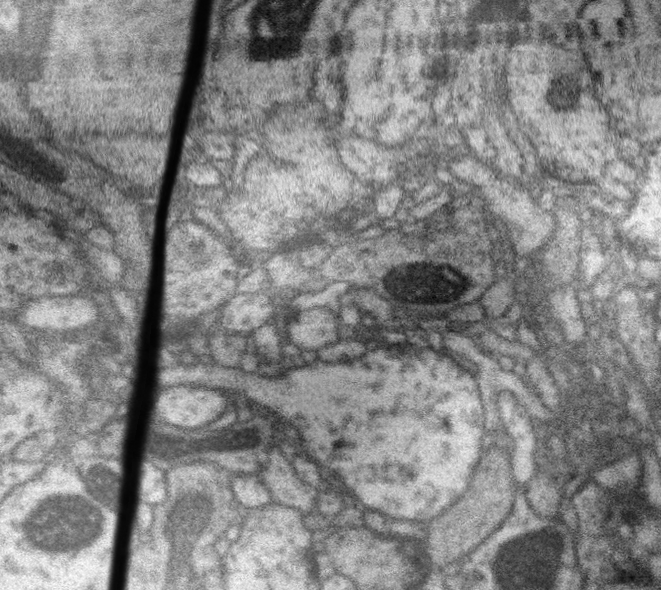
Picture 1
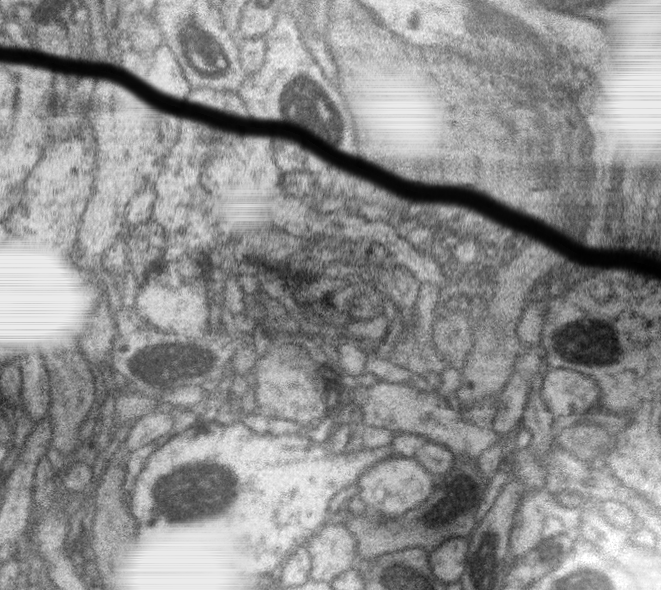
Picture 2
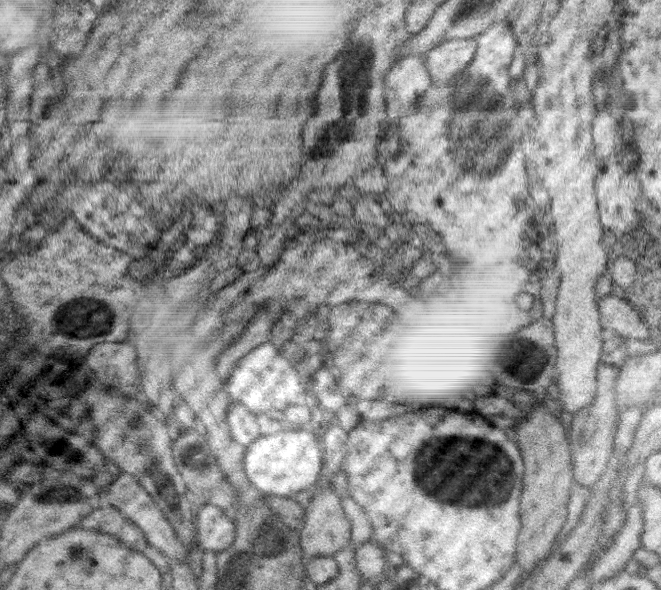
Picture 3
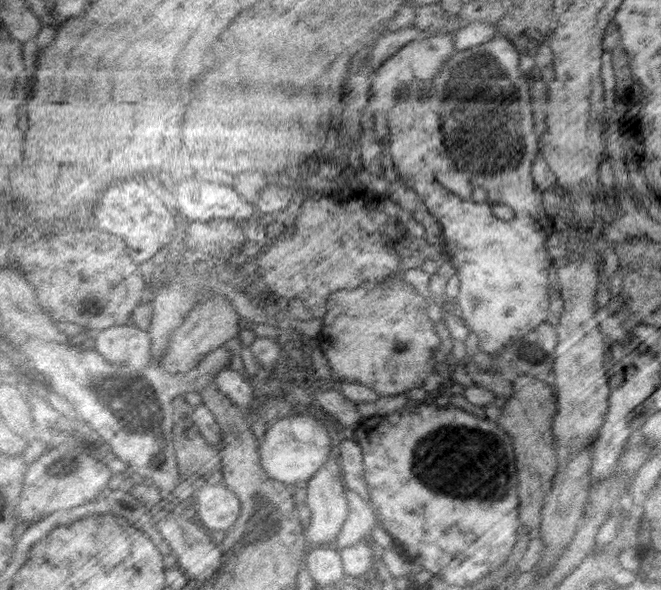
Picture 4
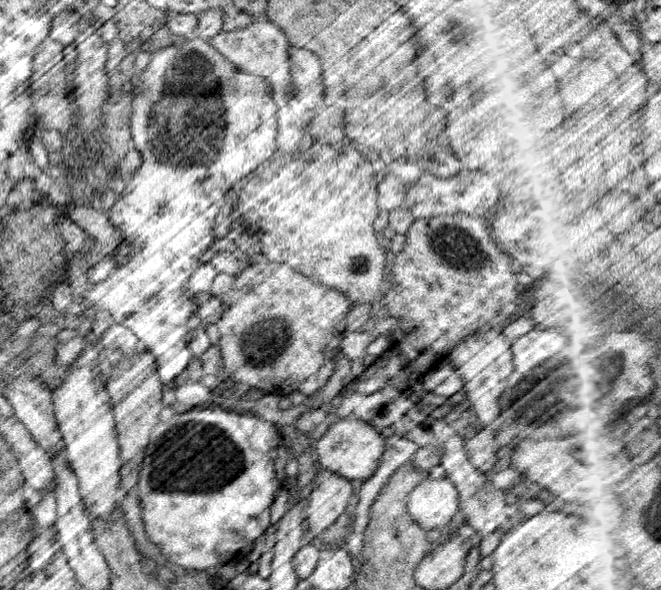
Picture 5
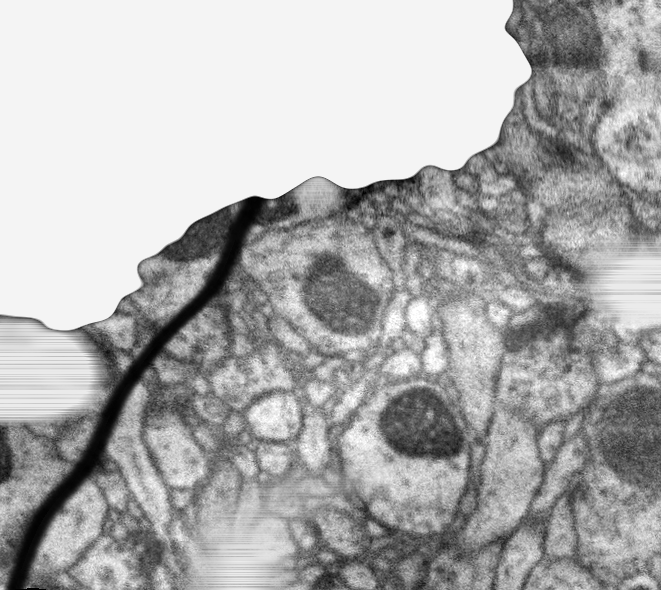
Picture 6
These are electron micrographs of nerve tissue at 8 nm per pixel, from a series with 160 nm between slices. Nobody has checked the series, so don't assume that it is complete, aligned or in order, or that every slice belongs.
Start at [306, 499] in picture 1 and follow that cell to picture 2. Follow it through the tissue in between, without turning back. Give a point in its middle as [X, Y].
[333, 550]

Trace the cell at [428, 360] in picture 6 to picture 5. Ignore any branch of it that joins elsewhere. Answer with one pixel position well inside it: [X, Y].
[199, 126]

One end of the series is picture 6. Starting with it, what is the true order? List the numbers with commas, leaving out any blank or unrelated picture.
6, 5, 4, 3, 2, 1

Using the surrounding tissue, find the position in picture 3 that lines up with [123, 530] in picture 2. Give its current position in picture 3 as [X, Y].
[540, 512]

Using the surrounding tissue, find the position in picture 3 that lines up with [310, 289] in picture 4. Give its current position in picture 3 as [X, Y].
[306, 300]

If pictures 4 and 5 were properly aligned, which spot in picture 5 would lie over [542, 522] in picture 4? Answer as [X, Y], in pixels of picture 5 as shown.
[115, 517]

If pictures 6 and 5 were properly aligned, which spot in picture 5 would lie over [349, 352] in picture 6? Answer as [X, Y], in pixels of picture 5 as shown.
[262, 388]

